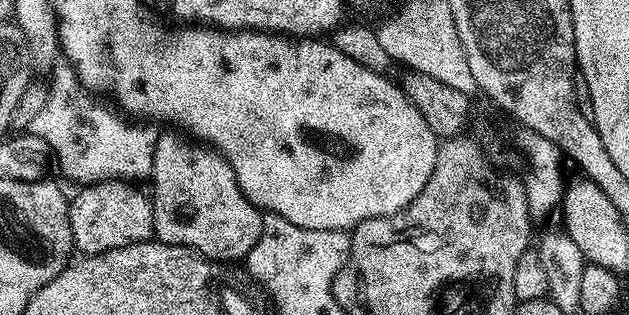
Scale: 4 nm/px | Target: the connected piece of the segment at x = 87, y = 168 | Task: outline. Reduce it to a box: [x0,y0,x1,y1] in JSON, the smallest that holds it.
[28,61,157,185]

